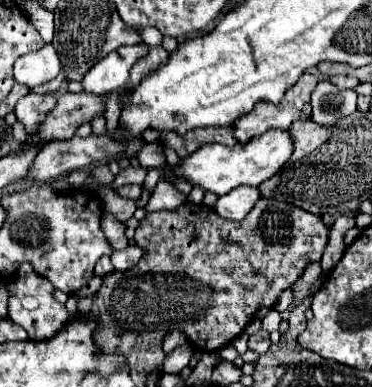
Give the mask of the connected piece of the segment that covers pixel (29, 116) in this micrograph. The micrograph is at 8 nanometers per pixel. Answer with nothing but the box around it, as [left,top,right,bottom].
[16,93,56,135]

